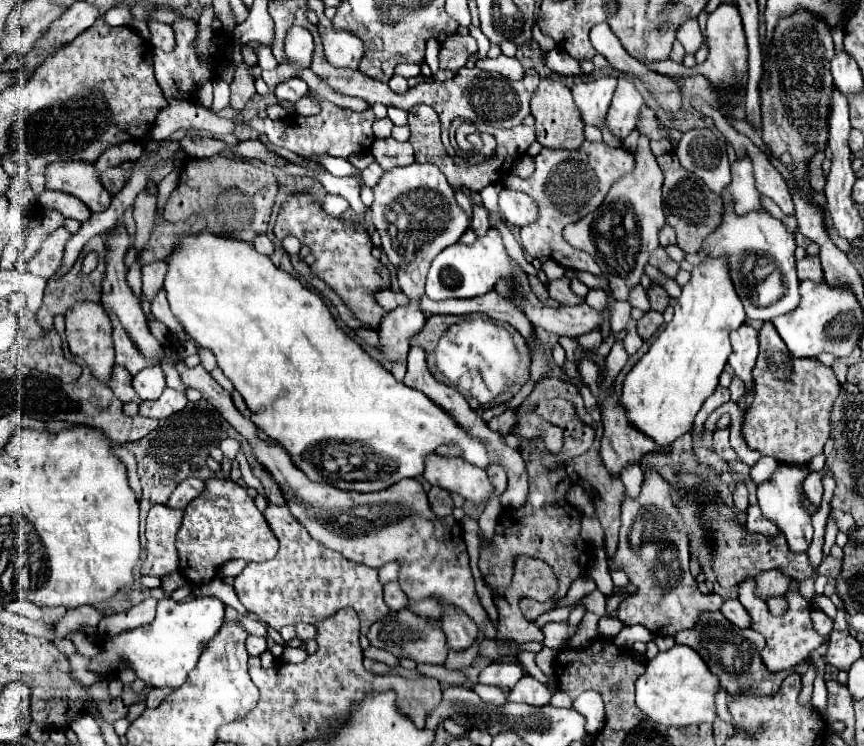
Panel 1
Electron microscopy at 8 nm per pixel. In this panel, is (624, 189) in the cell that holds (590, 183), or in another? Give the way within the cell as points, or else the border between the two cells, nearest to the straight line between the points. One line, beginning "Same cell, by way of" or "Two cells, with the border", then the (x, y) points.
Two cells, with the border (578, 221), (581, 221), (588, 213), (593, 213), (598, 209), (616, 181), (625, 177), (628, 173), (632, 173), (635, 167), (634, 153)

